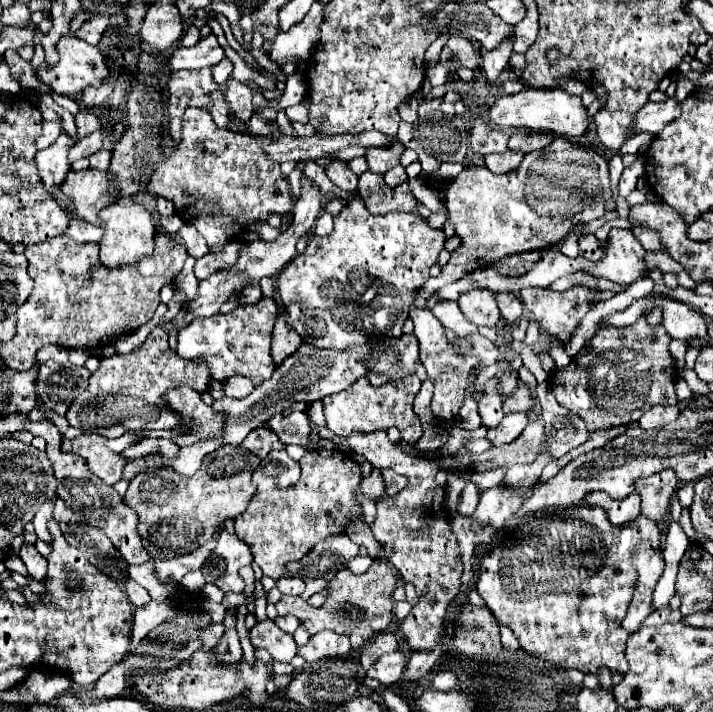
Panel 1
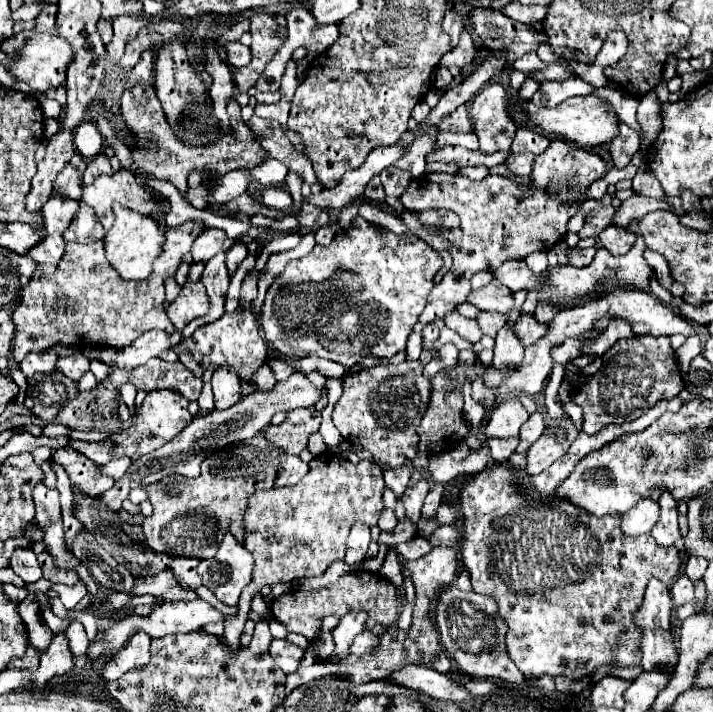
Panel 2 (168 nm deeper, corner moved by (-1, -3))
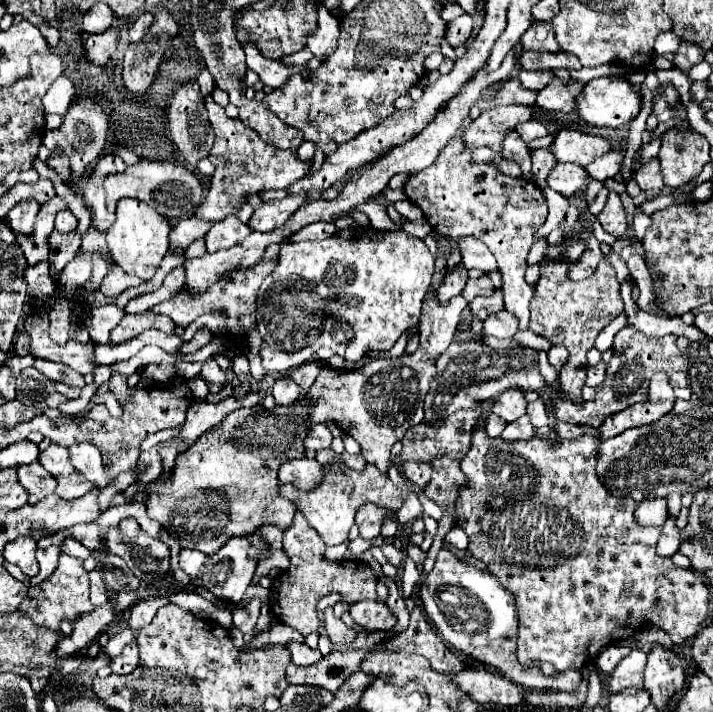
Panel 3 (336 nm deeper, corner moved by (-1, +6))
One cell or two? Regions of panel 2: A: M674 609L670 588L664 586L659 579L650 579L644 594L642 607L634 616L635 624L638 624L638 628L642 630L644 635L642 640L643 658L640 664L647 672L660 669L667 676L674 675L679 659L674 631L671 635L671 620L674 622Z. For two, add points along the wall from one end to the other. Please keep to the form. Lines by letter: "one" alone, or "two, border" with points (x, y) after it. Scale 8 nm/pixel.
A: one

